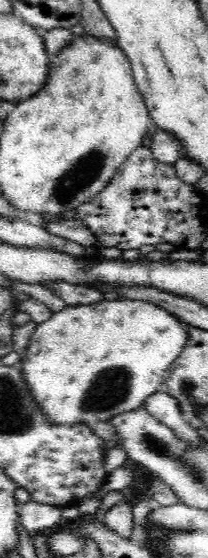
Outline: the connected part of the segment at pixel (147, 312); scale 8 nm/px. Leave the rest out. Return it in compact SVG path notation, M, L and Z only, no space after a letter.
M101 300L95 304L85 304L85 306L66 306L59 312L56 312L41 324L38 324L35 332L32 334L30 343L27 345L22 359L19 362L19 369L23 378L31 391L31 397L35 399L35 404L41 406L41 411L49 425L75 425L83 423L89 427L97 424L99 421L110 422L115 416L123 415L124 412L131 412L144 407L144 403L149 396L159 392L162 384L166 382L169 368L173 361L179 356L187 344L188 332L187 323L181 322L179 318L167 314L164 308L157 308L155 304L141 302L141 300Z

